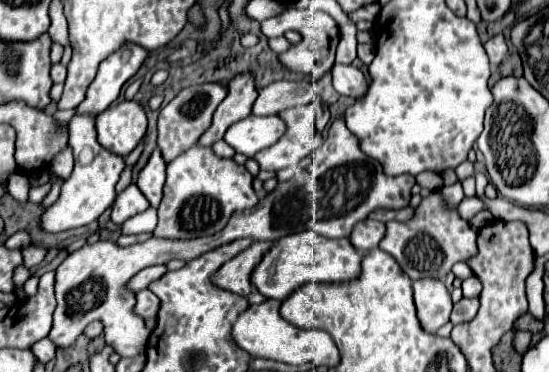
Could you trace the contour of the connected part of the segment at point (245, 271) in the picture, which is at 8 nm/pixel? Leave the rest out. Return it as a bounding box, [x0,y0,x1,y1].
[215,241,273,295]

